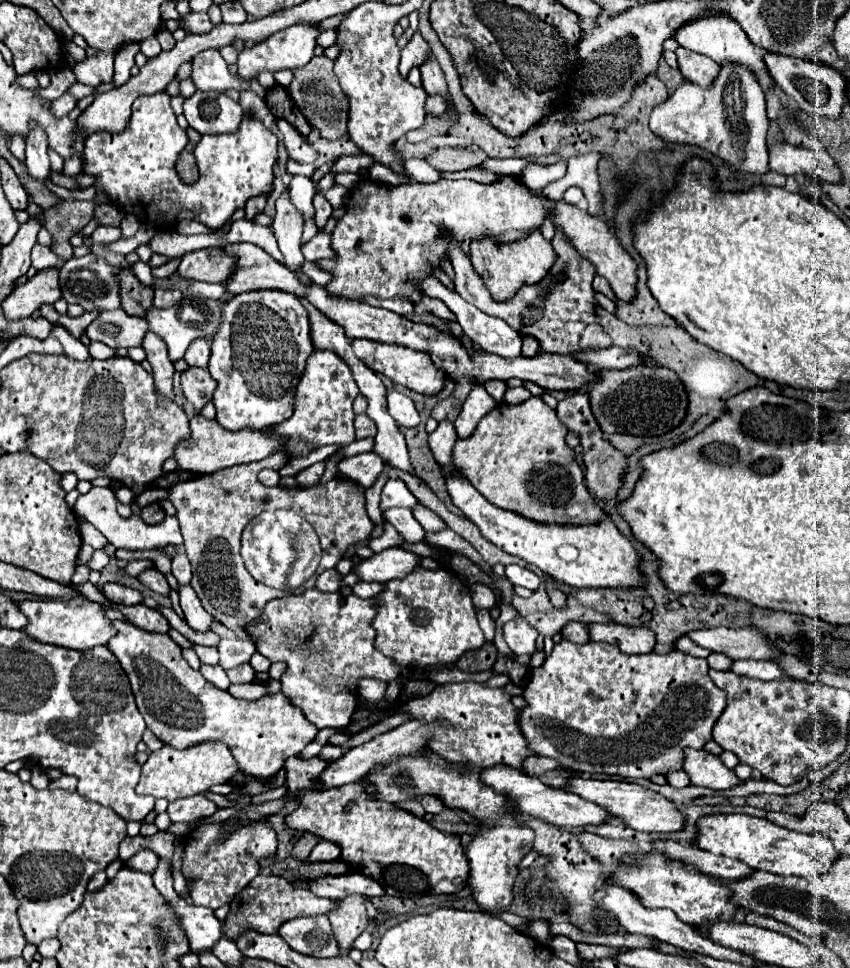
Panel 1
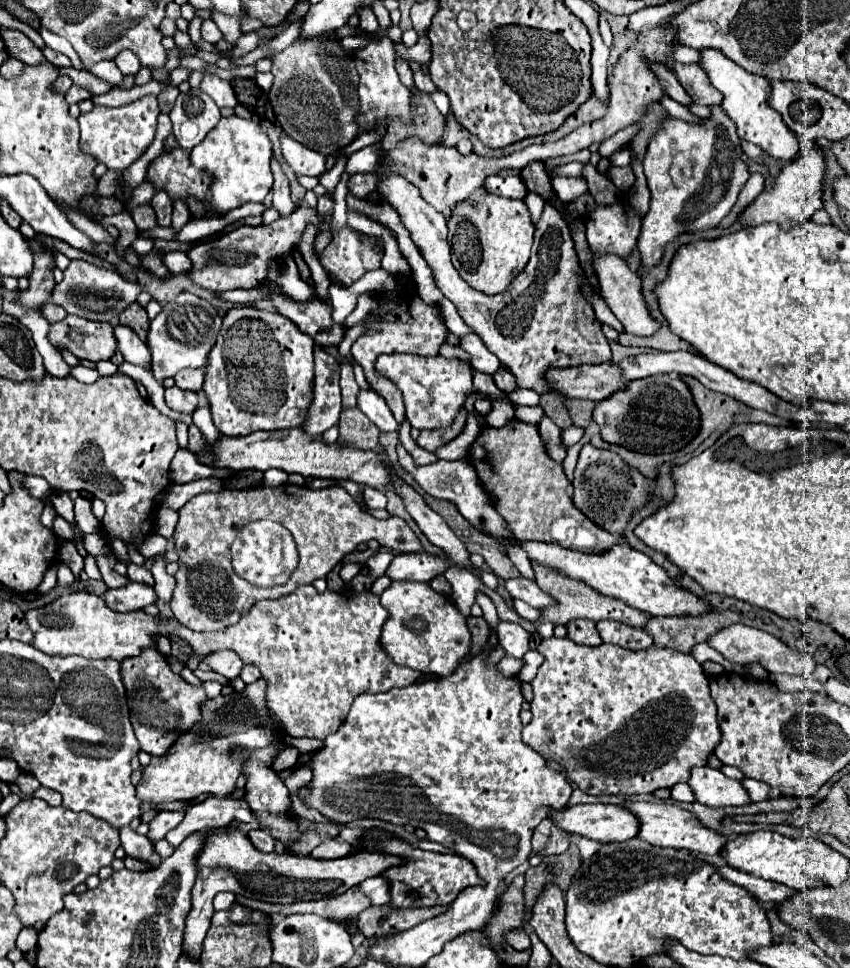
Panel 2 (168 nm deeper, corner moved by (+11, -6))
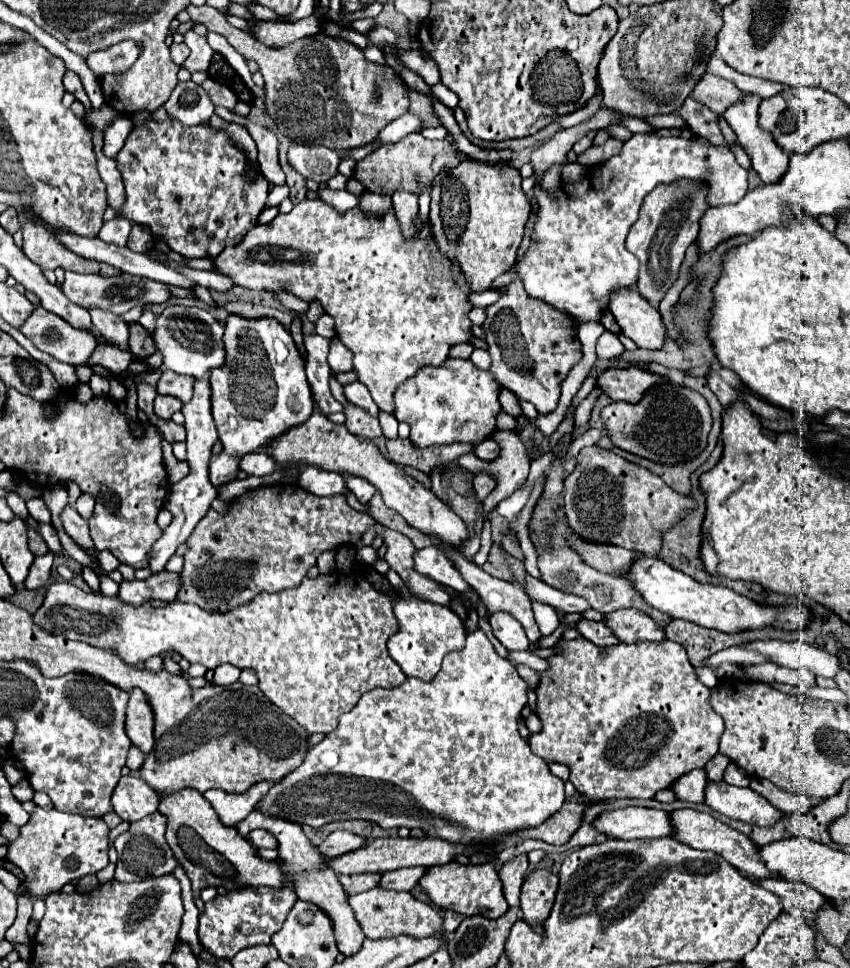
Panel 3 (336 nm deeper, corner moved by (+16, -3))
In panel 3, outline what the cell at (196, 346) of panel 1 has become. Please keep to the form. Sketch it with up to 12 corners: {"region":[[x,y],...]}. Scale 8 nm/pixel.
{"region":[[164,371],[156,391],[188,403],[194,377]]}

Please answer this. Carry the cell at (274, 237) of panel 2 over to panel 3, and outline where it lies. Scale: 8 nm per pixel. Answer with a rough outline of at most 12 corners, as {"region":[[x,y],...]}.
{"region":[[304,199],[216,255],[320,301],[376,405],[470,341],[460,267]]}

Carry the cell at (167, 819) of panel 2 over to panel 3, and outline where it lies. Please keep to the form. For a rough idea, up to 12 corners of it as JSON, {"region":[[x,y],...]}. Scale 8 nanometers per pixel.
{"region":[[166,817],[134,821],[114,847],[116,879],[172,873]]}

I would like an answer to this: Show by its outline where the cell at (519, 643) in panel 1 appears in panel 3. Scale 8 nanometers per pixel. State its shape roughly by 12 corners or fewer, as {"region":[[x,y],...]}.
{"region":[[492,613],[490,625],[508,651],[528,651],[522,625],[508,613]]}

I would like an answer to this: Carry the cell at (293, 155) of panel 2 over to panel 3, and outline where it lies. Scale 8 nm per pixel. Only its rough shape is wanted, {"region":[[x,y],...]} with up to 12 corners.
{"region":[[290,145],[288,163],[326,183],[340,155],[328,147]]}

